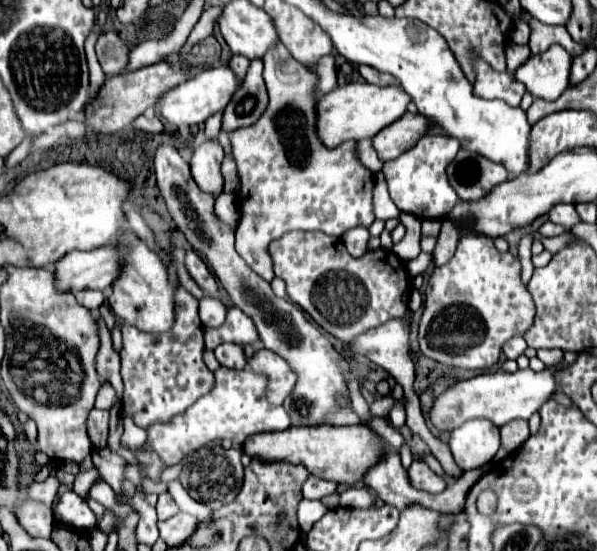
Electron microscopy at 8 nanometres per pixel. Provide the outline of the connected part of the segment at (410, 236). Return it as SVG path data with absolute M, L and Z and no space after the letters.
M401 212L399 215L401 223L406 228L405 238L393 246L393 252L403 260L413 260L421 253L421 223L422 220L413 214Z

